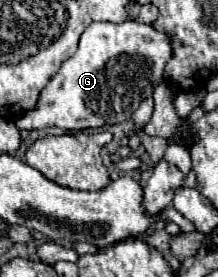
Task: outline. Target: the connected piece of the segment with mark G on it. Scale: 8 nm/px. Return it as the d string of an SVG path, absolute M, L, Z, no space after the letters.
M132 19L126 23L92 23L80 37L78 51L64 61L60 71L50 79L50 83L40 93L38 105L24 115L16 119L16 127L20 131L32 131L32 129L46 129L46 127L62 127L68 131L76 129L88 129L88 127L102 127L106 123L116 125L124 123L132 117L132 113L142 103L144 97L150 97L154 91L154 85L158 81L164 81L164 65L172 57L170 41L164 33L158 33L152 25L140 25Z

